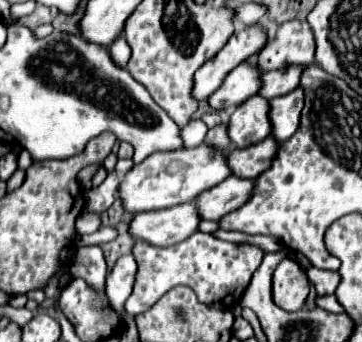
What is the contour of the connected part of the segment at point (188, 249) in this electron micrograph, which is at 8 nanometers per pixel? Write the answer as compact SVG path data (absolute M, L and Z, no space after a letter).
M196 231L186 241L172 245L172 247L150 247L148 243L136 243L132 249L132 255L138 263L136 283L134 291L126 301L126 311L136 317L144 311L148 311L166 291L170 291L176 285L190 287L198 301L204 305L216 305L218 309L232 309L244 289L248 287L252 273L262 263L264 251L258 247L238 247L234 243L220 241L212 237L210 233Z

